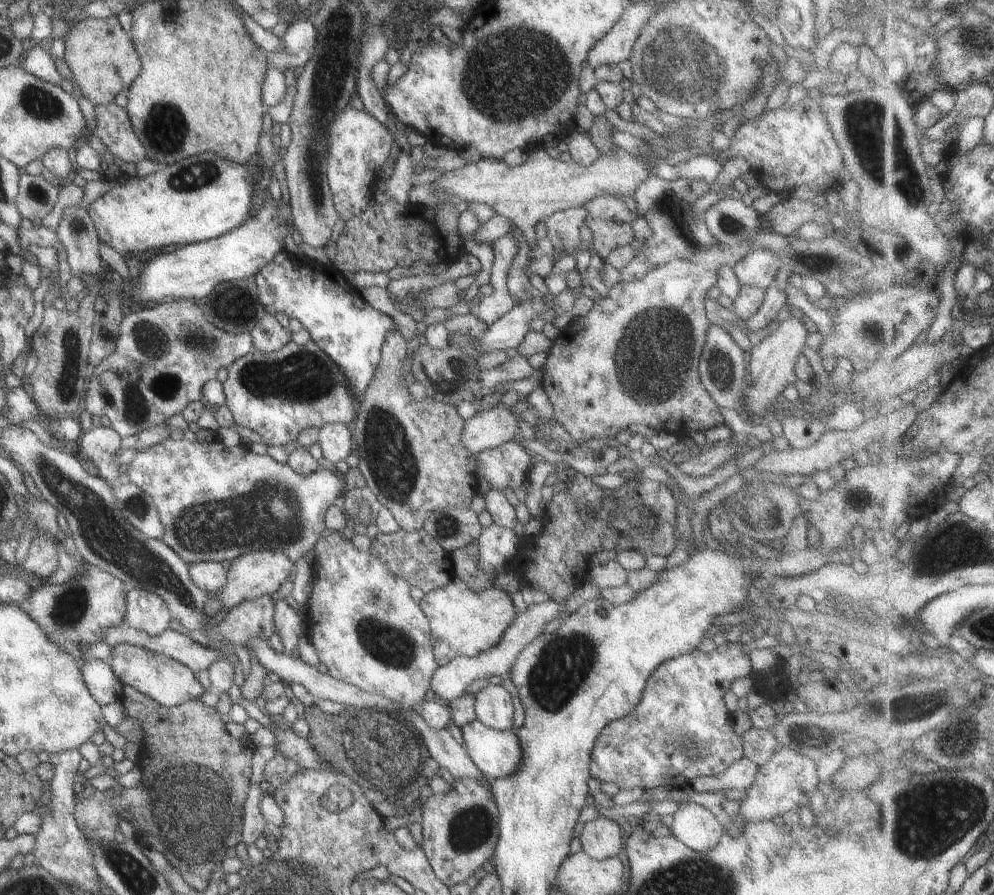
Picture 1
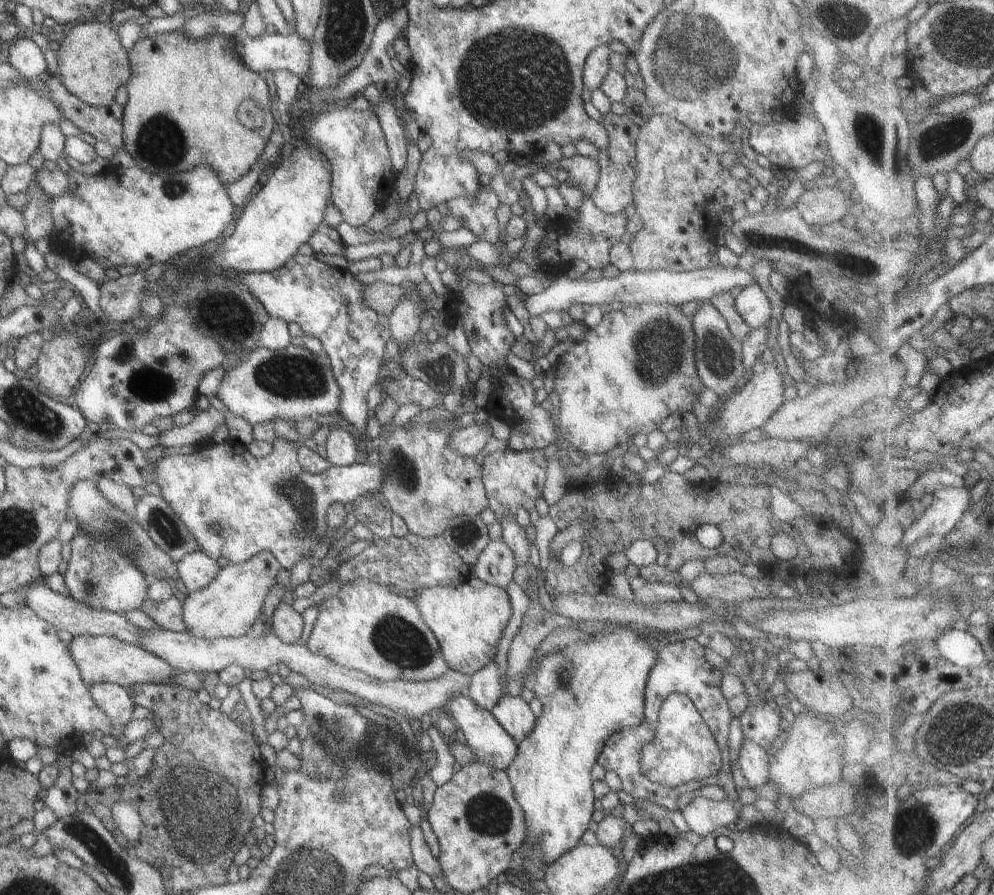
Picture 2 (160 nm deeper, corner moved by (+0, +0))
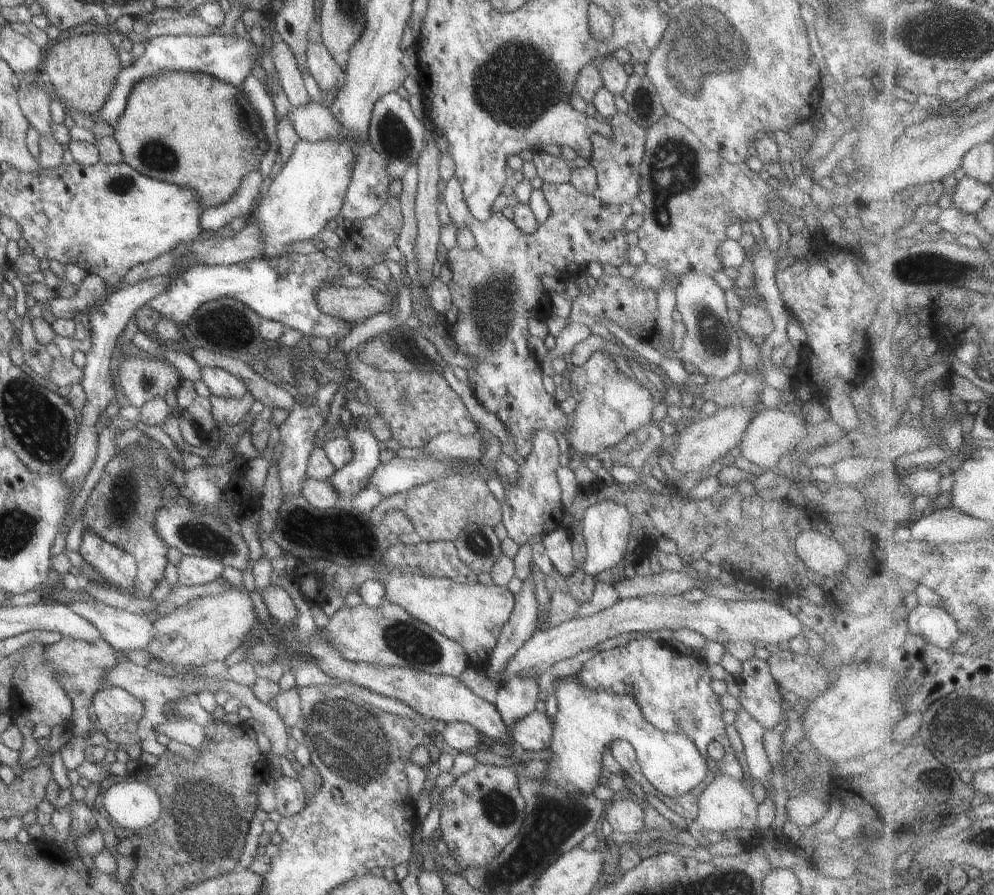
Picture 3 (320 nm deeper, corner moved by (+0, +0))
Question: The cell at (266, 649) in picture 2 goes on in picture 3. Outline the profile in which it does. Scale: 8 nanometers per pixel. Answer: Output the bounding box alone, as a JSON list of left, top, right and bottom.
[67,602,153,651]

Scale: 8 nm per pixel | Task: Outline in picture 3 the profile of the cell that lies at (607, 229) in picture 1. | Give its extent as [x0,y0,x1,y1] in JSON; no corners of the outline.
[440,178,632,460]

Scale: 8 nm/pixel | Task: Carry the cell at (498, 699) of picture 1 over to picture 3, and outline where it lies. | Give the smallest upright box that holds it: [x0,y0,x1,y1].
[510,710,551,751]

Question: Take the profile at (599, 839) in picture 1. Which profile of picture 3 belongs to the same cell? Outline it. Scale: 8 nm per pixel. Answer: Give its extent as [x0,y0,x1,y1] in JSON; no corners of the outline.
[602,798,643,835]

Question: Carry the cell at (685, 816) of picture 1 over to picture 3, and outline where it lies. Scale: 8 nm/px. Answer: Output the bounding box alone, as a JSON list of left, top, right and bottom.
[692,774,757,833]

